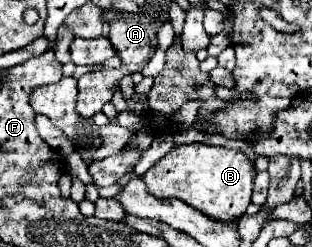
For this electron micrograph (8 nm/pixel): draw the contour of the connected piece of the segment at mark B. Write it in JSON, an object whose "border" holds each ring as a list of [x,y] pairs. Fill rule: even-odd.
{"border":[[[205,143],[177,145],[143,175],[143,181],[155,197],[175,197],[215,221],[235,223],[251,203],[253,165],[239,149]]]}

